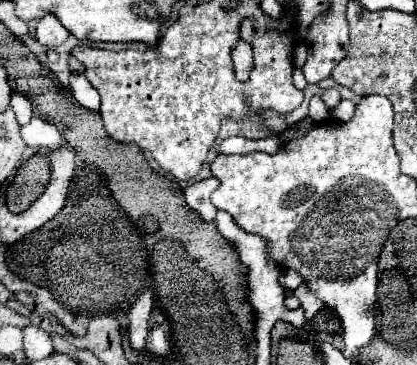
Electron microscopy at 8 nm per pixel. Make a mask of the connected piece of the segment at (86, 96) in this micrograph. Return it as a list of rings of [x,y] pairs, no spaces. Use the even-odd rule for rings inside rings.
[[[72,74],[70,76],[70,88],[72,88],[72,94],[78,100],[78,104],[82,104],[84,108],[90,108],[94,112],[100,110],[100,96],[92,88],[92,84],[84,78],[84,74]]]

